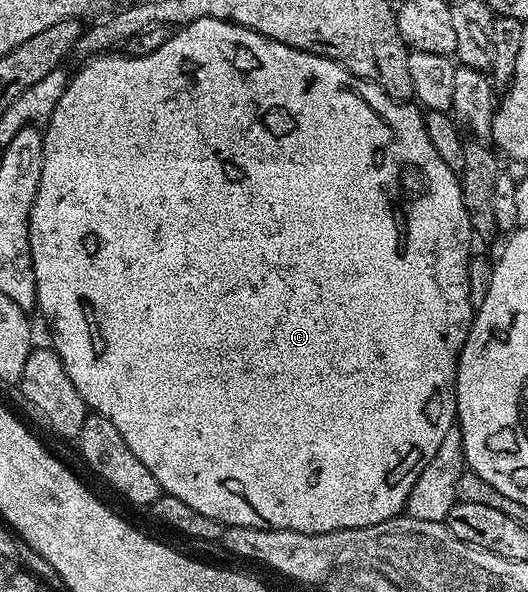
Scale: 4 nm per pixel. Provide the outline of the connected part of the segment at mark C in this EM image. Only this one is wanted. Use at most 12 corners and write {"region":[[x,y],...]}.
{"region":[[234,21],[85,60],[36,309],[221,526],[401,516],[470,215]]}

